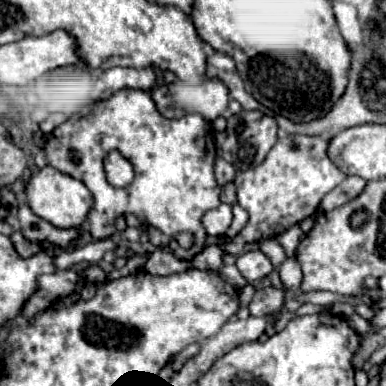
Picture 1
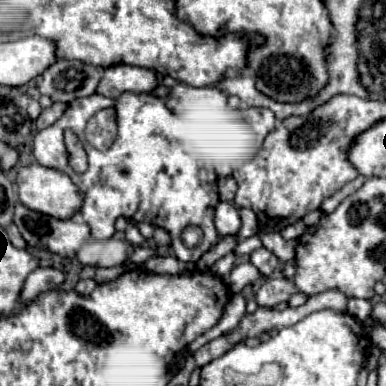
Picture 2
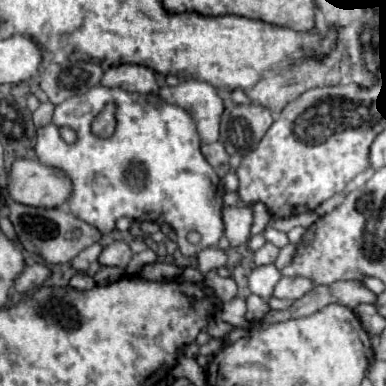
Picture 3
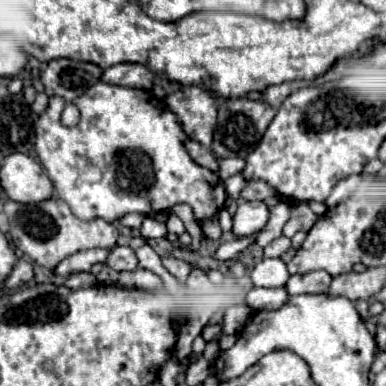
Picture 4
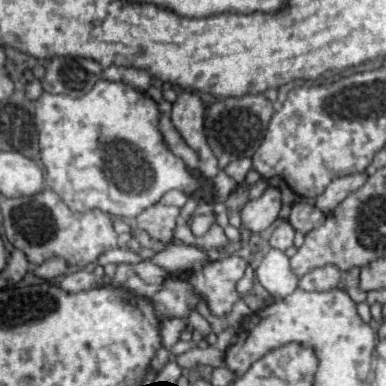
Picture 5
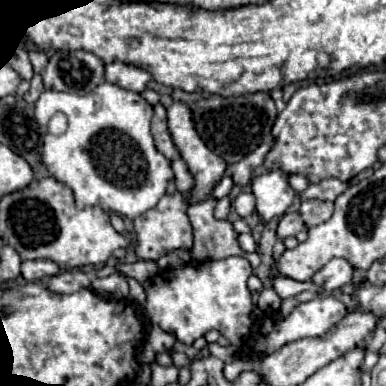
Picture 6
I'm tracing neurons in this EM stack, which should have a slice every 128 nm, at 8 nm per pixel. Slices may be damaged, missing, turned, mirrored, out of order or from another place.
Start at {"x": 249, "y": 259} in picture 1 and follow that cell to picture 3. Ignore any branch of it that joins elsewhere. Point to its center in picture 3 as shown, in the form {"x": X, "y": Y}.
{"x": 268, "y": 254}

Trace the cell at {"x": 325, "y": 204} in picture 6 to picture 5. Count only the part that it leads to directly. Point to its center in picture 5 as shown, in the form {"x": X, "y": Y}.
{"x": 304, "y": 218}

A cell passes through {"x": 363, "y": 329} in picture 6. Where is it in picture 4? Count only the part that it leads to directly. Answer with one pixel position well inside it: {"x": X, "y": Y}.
{"x": 284, "y": 376}

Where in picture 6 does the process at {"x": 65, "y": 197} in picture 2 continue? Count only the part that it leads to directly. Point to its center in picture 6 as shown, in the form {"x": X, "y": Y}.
{"x": 4, "y": 172}

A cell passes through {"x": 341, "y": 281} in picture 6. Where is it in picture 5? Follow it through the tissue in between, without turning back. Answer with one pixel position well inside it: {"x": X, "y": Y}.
{"x": 326, "y": 279}

